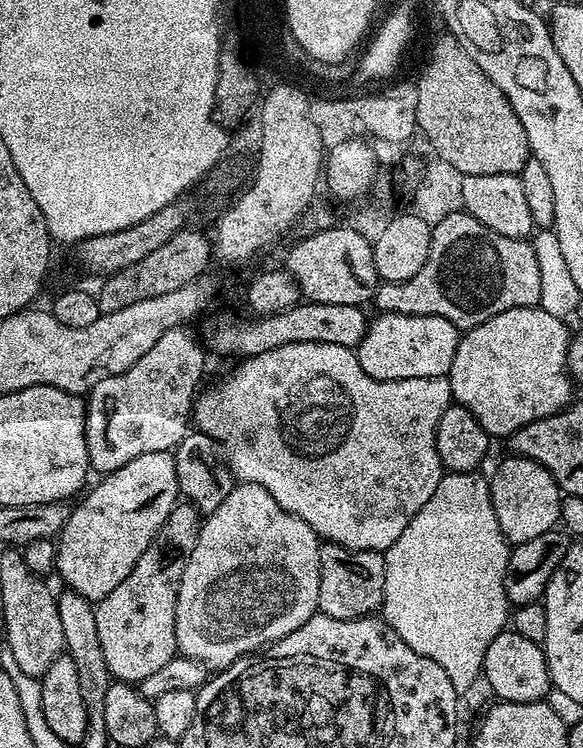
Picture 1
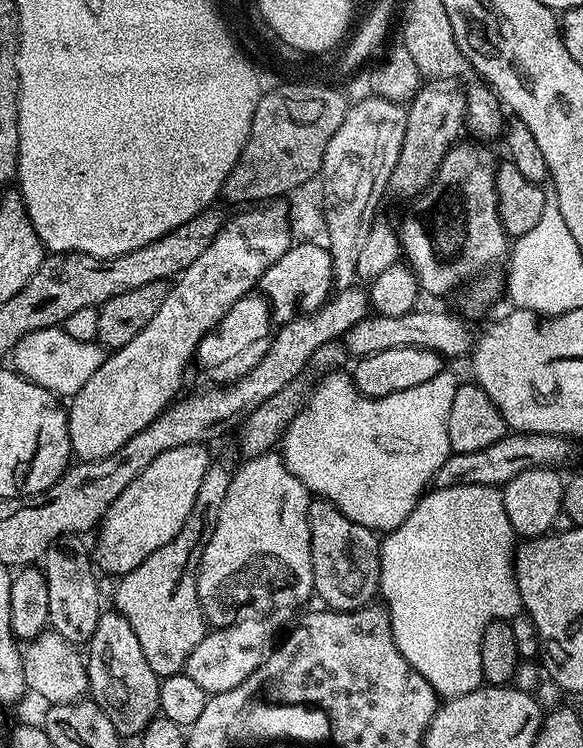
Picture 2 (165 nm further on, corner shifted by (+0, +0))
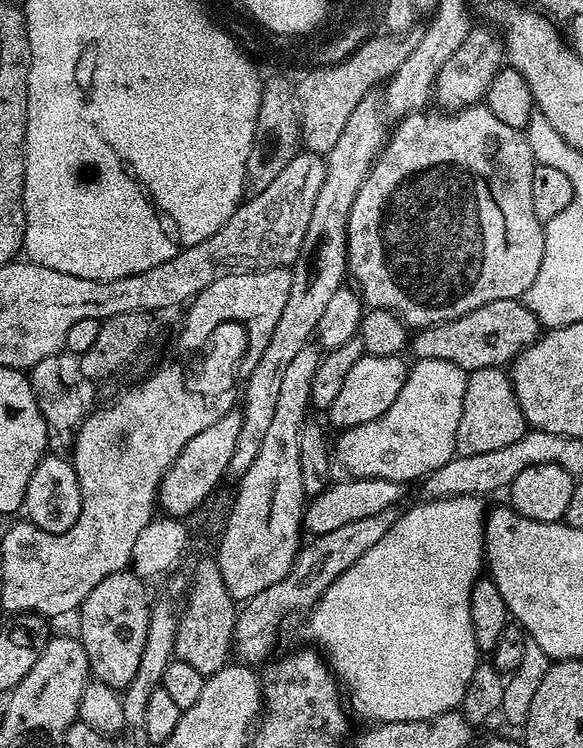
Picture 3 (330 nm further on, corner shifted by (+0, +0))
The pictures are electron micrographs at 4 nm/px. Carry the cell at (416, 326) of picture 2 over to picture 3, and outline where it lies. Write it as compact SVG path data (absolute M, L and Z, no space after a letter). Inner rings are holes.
M495 300L486 306L478 306L478 310L470 310L470 314L462 314L462 318L435 324L429 328L413 331L410 336L410 352L416 360L438 358L442 362L454 362L454 366L470 373L483 368L504 368L520 355L520 351L529 348L542 335L542 325L527 306L520 300Z

